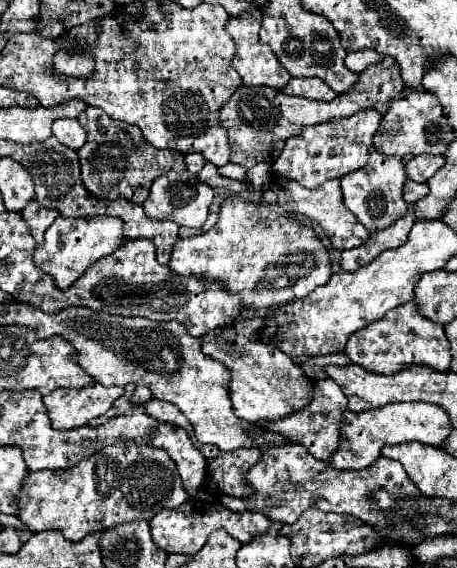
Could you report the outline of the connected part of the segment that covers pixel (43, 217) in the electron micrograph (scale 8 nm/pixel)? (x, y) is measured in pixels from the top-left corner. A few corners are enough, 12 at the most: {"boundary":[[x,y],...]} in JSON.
{"boundary":[[29,202],[23,220],[43,246],[43,232],[59,216],[57,210]]}

